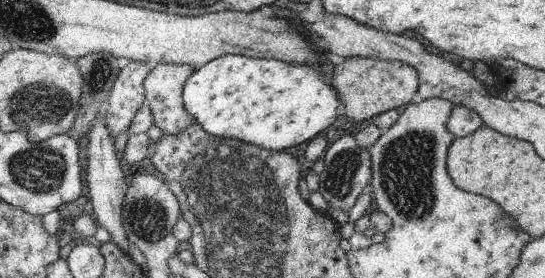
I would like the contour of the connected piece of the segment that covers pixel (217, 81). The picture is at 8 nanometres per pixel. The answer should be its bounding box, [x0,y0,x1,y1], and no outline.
[182,56,342,152]

